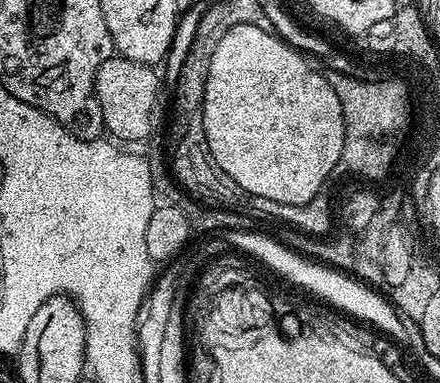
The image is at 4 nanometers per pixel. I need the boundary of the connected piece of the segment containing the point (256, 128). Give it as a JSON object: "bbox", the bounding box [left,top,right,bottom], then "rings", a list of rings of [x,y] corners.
{"bbox":[202,24,346,203],"rings":[[[251,24],[232,26],[220,38],[216,54],[212,54],[202,111],[208,150],[212,150],[216,166],[250,196],[272,198],[272,202],[280,203],[308,203],[327,187],[326,179],[342,163],[346,127],[337,87],[305,59],[310,61],[279,35]]]}

